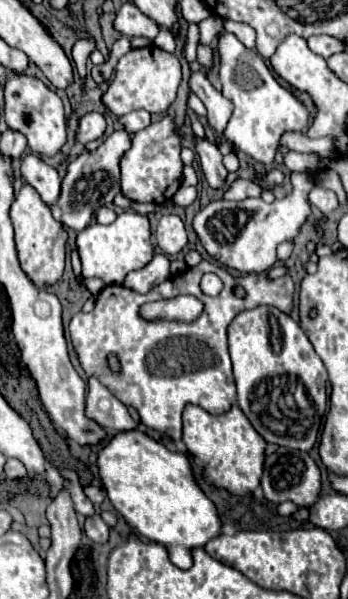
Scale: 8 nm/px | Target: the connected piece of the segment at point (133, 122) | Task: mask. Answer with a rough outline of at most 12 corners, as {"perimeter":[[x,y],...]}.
{"perimeter":[[145,109],[121,115],[119,123],[127,133],[137,133],[151,123]]}

